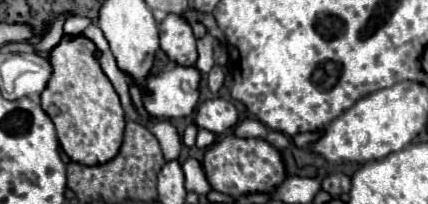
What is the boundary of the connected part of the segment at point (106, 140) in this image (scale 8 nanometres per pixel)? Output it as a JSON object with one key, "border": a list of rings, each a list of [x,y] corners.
{"border":[[[63,34],[61,42],[49,52],[53,76],[41,92],[41,108],[53,120],[61,148],[73,162],[85,166],[105,164],[115,158],[125,130],[125,114],[119,96],[101,70],[95,54],[97,46],[83,34]]]}

